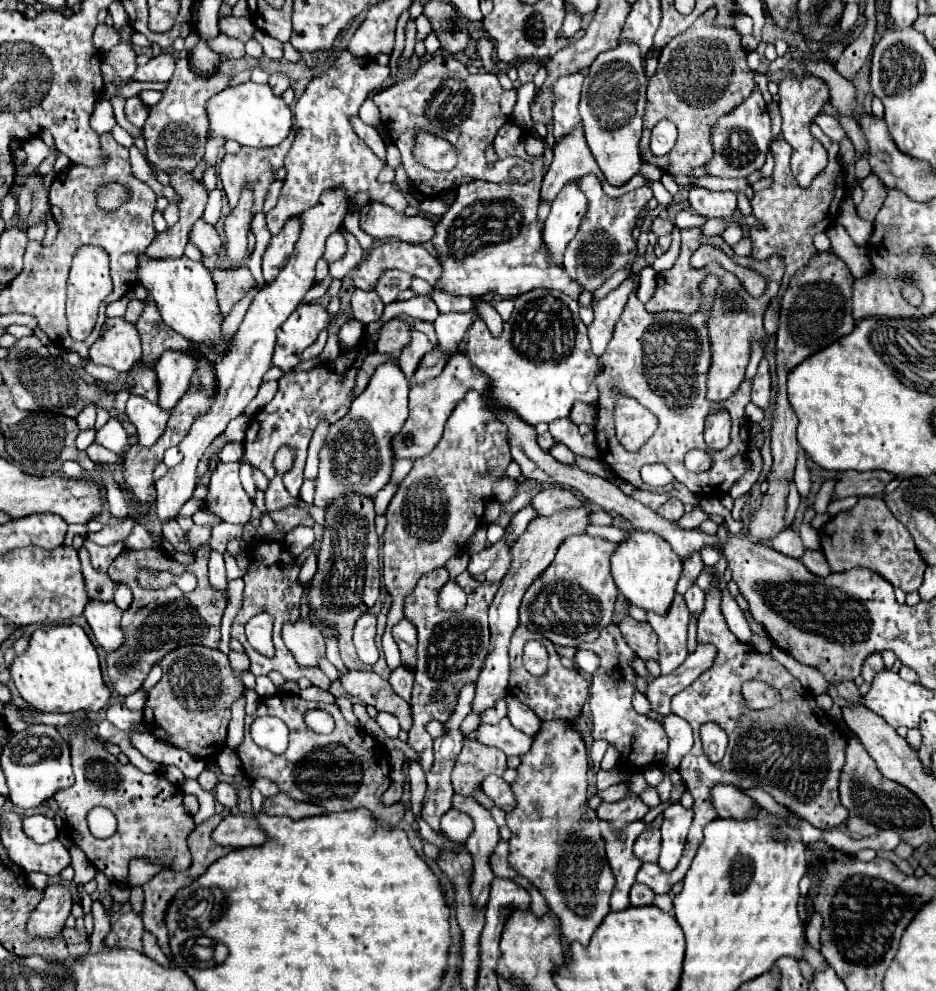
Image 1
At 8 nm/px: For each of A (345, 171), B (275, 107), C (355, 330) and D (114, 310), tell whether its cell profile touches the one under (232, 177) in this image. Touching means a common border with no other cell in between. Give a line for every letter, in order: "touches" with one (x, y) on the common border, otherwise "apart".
A: touches (290, 148)
B: touches (269, 147)
C: apart
D: apart

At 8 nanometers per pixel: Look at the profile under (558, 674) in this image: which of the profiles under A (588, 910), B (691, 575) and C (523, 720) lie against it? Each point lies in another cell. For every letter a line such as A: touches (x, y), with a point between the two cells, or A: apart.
A: touches (555, 718)
B: apart
C: touches (527, 705)

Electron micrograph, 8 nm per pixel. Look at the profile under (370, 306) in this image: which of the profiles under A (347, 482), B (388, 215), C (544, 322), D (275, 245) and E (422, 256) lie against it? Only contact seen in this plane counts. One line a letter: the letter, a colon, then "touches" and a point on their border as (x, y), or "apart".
A: apart
B: apart
C: apart
D: apart
E: touches (362, 290)

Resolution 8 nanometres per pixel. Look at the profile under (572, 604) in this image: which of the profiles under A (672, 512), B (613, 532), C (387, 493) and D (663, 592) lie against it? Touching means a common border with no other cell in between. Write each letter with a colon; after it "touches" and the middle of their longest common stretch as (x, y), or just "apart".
A: apart
B: touches (602, 537)
C: apart
D: touches (611, 571)

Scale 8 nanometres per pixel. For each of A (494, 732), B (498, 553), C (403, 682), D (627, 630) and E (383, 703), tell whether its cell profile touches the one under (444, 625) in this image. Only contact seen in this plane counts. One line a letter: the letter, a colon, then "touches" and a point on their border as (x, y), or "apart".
A: apart
B: touches (480, 578)
C: touches (412, 684)
D: apart
E: touches (411, 715)

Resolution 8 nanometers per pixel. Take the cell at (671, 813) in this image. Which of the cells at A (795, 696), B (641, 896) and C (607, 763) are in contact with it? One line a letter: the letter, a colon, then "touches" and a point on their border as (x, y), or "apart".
A: touches (683, 847)
B: apart
C: apart

